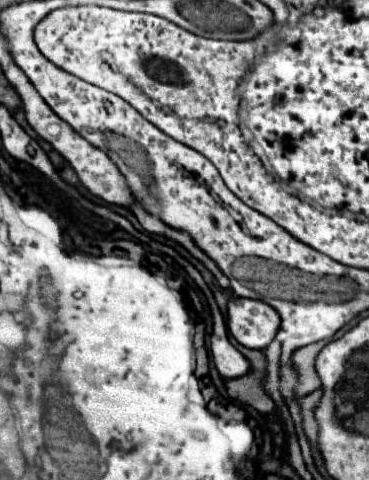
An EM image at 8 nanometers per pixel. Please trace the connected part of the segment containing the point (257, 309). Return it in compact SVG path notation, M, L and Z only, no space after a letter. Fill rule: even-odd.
M230 299L228 307L228 333L248 349L264 349L274 339L280 317L270 305L252 299Z

